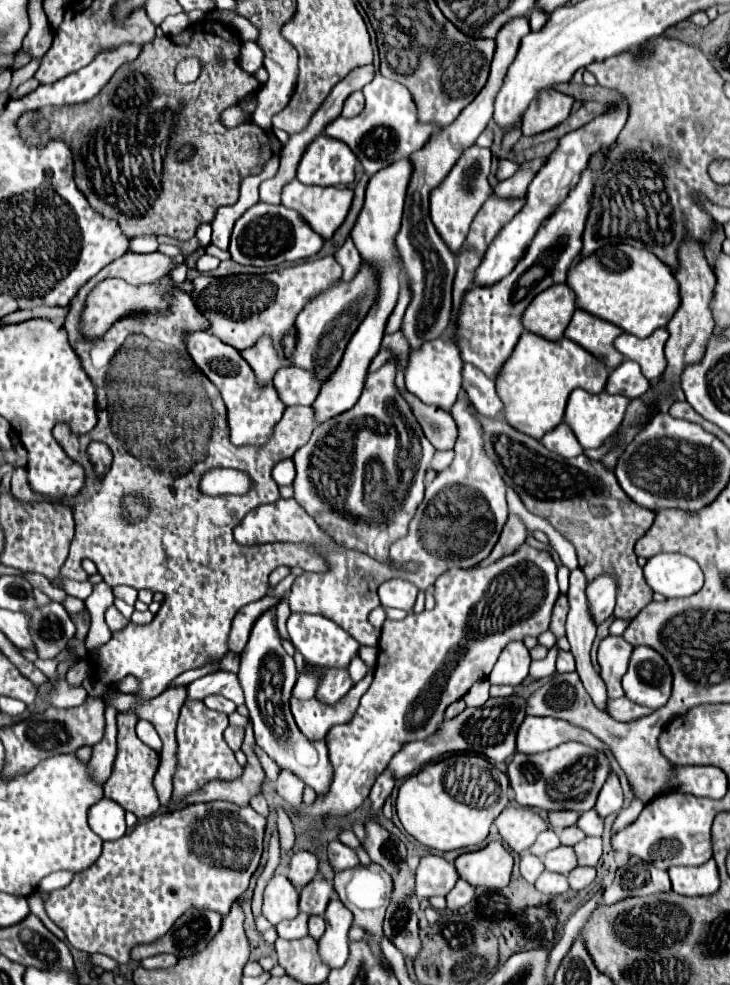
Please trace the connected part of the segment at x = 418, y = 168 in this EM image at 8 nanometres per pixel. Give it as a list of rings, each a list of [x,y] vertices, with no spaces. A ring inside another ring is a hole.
[[[524,16],[510,20],[508,24],[504,24],[504,28],[500,28],[500,32],[496,34],[496,52],[494,52],[494,60],[490,64],[490,76],[488,76],[486,86],[472,100],[472,104],[468,104],[460,112],[460,116],[450,126],[432,134],[428,144],[424,148],[420,148],[420,152],[414,152],[410,156],[412,176],[410,176],[410,184],[408,184],[408,192],[406,192],[404,218],[402,218],[402,228],[396,236],[396,246],[398,246],[400,258],[402,258],[404,270],[406,270],[406,284],[412,294],[404,322],[402,322],[404,338],[408,340],[412,350],[420,348],[426,340],[440,338],[448,326],[450,310],[452,310],[452,280],[456,274],[456,258],[448,250],[448,246],[440,240],[440,236],[430,220],[430,210],[428,210],[430,192],[448,176],[448,172],[456,164],[460,152],[464,152],[464,148],[470,148],[476,142],[476,138],[480,136],[480,132],[486,128],[488,120],[492,118],[494,96],[500,90],[504,74],[518,52],[520,40],[528,32],[530,32],[528,18],[524,18]]]

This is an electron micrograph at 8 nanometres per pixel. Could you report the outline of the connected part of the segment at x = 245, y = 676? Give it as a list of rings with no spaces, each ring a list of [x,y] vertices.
[[[274,608],[266,610],[254,624],[250,632],[250,640],[240,656],[240,684],[246,696],[246,706],[250,710],[250,720],[254,724],[256,744],[280,766],[280,770],[290,770],[296,774],[304,784],[312,786],[316,794],[326,792],[332,780],[332,766],[328,762],[328,748],[326,742],[312,742],[314,746],[314,760],[300,762],[300,744],[304,744],[304,734],[294,722],[290,712],[290,696],[296,682],[296,666],[294,658],[288,656],[282,648],[282,636],[276,628],[276,614]]]

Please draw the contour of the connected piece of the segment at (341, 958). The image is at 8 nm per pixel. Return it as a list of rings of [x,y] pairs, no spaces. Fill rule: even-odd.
[[[334,896],[324,912],[326,932],[320,938],[320,956],[330,968],[342,968],[350,956],[350,940],[348,930],[352,926],[352,912]]]

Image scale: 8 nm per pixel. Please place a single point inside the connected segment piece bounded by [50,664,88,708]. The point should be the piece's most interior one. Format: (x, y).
(66, 696)

